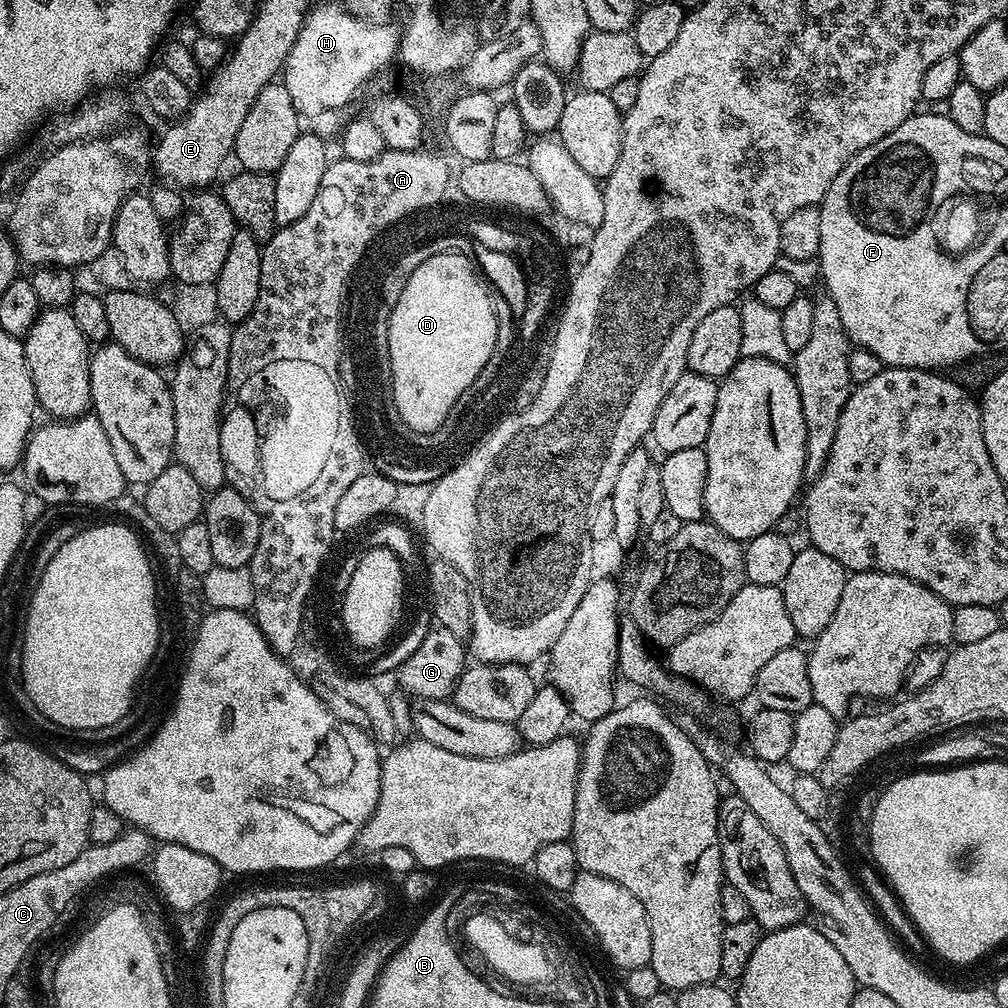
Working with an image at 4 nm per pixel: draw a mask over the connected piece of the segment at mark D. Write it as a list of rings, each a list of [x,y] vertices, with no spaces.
[[[462,254],[435,256],[406,282],[402,298],[398,298],[389,320],[389,356],[392,367],[392,401],[397,417],[403,424],[415,432],[436,432],[438,426],[446,422],[446,414],[458,400],[458,396],[486,366],[495,346],[492,344],[492,332],[496,328],[490,318],[488,299],[483,298],[482,290],[474,285],[475,267],[472,260],[462,258]]]

